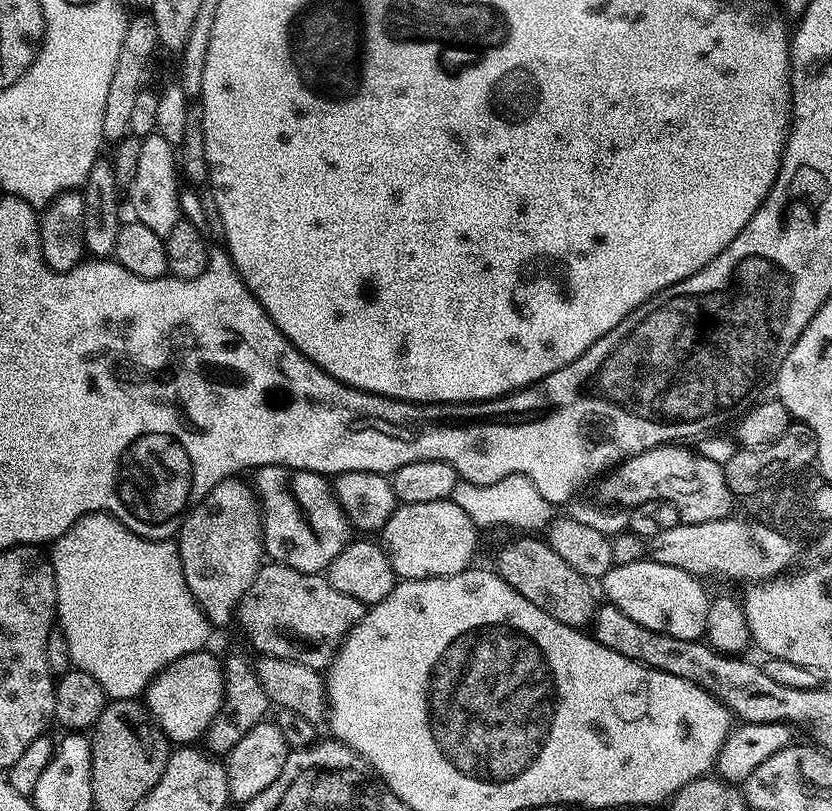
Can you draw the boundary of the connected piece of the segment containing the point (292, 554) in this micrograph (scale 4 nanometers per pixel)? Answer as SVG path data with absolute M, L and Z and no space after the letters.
M268 464L264 468L257 468L254 476L254 490L262 509L265 553L275 563L285 564L299 572L323 573L350 542L350 525L329 477L321 476L319 472L284 468L281 464Z

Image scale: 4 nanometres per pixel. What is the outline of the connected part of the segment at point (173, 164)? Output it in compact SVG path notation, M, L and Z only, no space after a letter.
M155 134L141 139L138 150L138 166L134 170L132 183L127 185L126 200L132 203L132 212L135 223L142 226L150 226L154 234L168 236L174 226L180 221L180 197L181 177L178 175L178 152L166 138Z

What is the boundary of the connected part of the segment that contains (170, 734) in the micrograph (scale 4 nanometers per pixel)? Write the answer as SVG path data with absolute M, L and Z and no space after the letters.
M208 650L191 652L166 666L148 684L146 707L156 725L176 746L192 746L212 725L212 719L224 703L224 673L221 661L215 660Z

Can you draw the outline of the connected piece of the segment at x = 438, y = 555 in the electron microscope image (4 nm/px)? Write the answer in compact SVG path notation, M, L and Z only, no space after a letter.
M451 498L400 504L382 530L382 547L400 580L423 582L428 576L453 576L469 567L476 552L476 535L475 522Z

